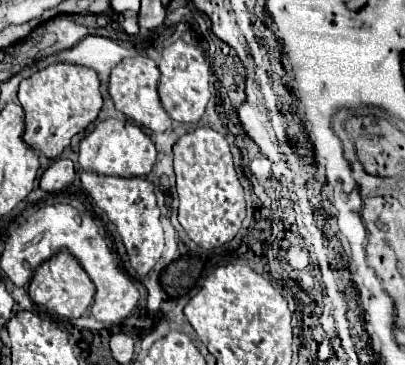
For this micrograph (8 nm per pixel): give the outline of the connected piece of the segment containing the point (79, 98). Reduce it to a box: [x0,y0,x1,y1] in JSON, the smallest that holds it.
[18,63,102,159]

